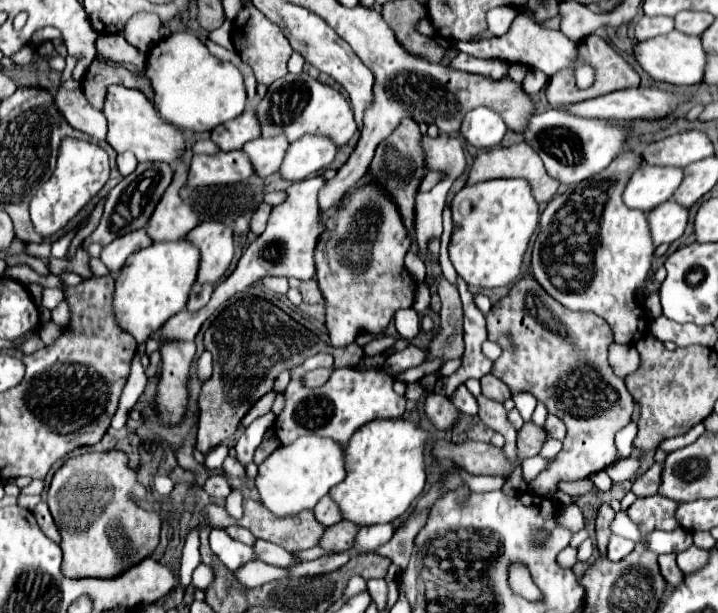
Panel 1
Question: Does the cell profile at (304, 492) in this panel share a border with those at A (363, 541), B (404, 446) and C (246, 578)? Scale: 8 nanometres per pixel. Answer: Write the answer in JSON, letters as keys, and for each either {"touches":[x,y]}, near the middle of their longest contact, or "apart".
{"A":"apart","B":{"touches":[345,470]},"C":"apart"}

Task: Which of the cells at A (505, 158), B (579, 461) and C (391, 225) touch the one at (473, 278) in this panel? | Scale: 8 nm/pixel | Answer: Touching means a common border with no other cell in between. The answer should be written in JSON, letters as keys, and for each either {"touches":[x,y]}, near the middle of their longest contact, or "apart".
{"A":{"touches":[511,178]},"B":{"touches":[514,282]},"C":"apart"}

